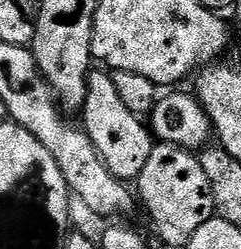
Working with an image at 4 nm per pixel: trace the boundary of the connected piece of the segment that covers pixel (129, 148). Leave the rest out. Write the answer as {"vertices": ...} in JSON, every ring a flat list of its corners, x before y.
{"vertices":[[101,68,94,69,90,73,83,117,85,117,83,128,91,136,103,164,111,172,111,176,121,179,126,184,136,180,139,172,143,172,143,167,147,165,155,139,150,127,138,115,133,114,124,106,119,92,115,92,112,73]]}

